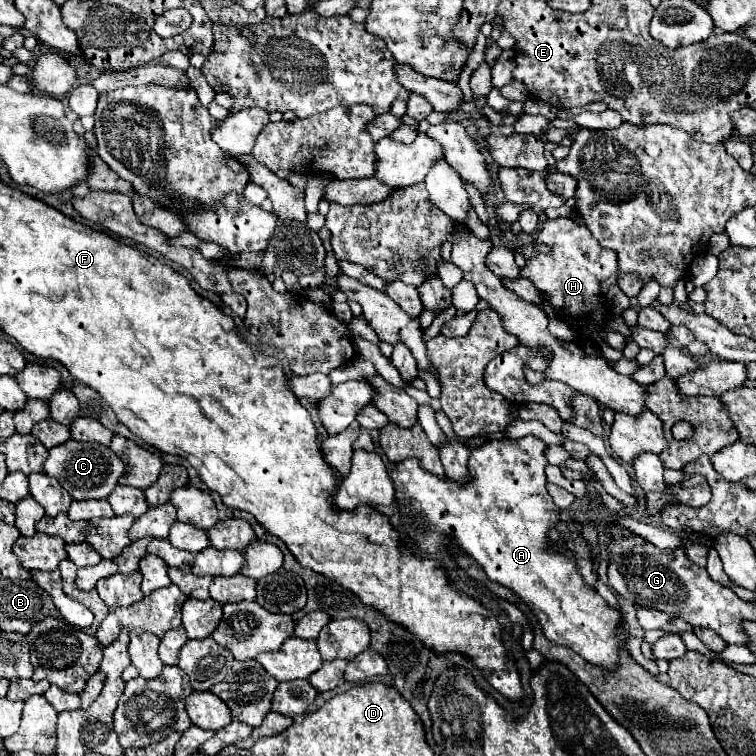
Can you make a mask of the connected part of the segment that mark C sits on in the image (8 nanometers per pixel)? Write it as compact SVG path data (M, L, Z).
M67 440L67 444L55 446L49 450L49 458L45 462L45 474L59 480L59 484L71 494L73 500L93 500L93 498L107 498L111 490L119 484L125 466L121 458L111 452L103 444L85 444L77 440Z

